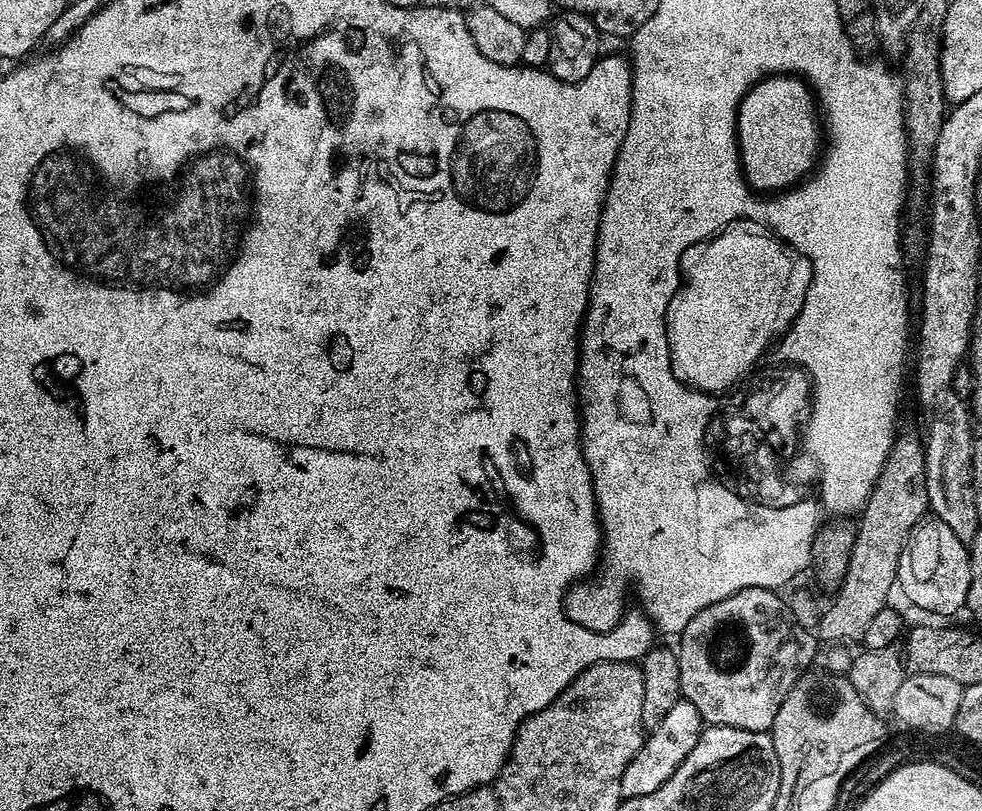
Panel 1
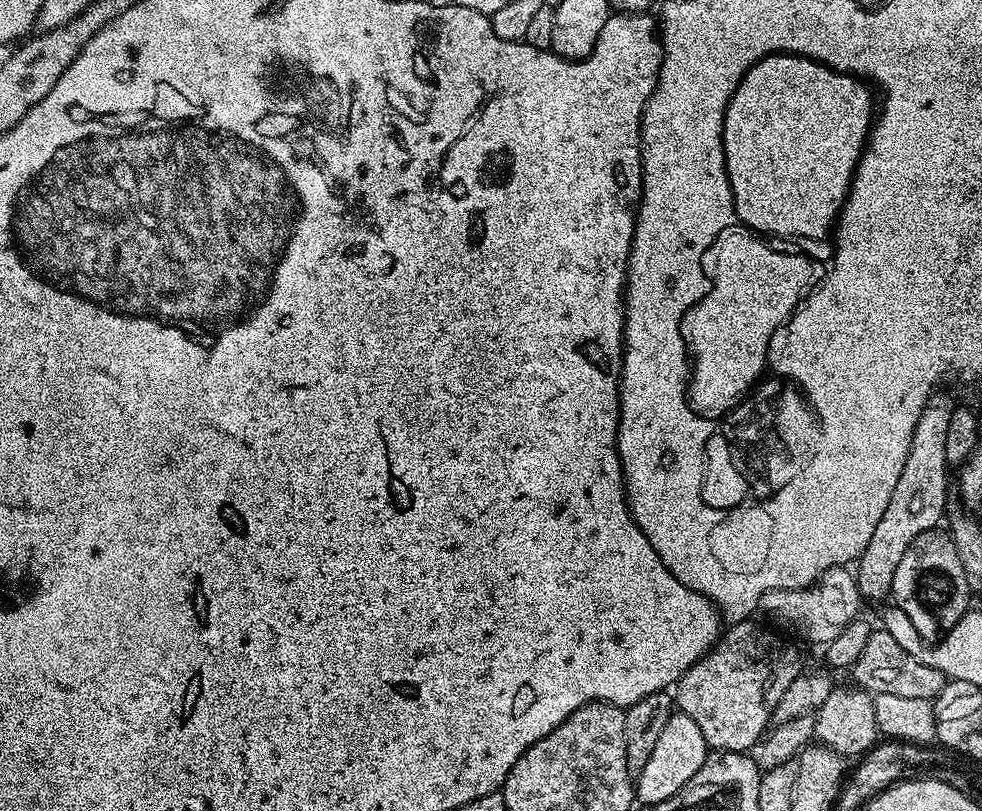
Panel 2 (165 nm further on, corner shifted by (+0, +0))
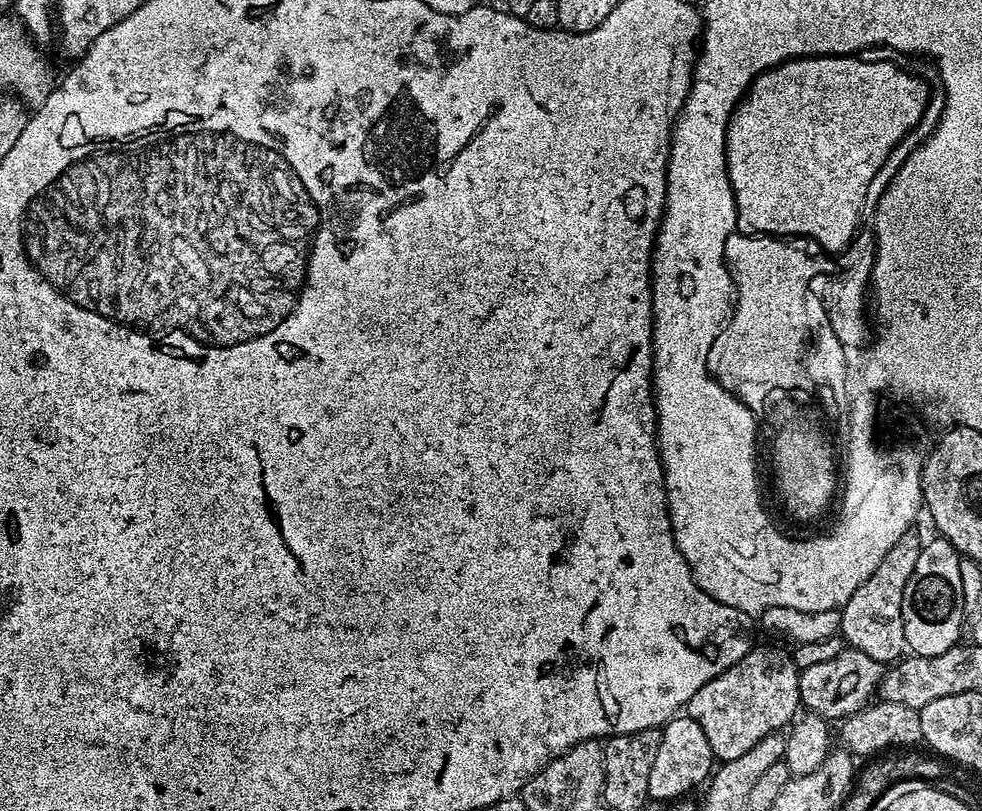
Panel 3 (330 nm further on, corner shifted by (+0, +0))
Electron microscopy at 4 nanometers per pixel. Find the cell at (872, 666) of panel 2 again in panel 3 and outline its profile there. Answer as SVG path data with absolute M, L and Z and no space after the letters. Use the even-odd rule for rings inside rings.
M845 647L843 652L830 658L830 662L817 662L815 666L800 672L800 703L809 712L817 712L828 722L839 722L846 716L852 716L869 703L877 695L880 681L884 679L886 668L881 661L870 658L870 654L862 654L857 648Z

